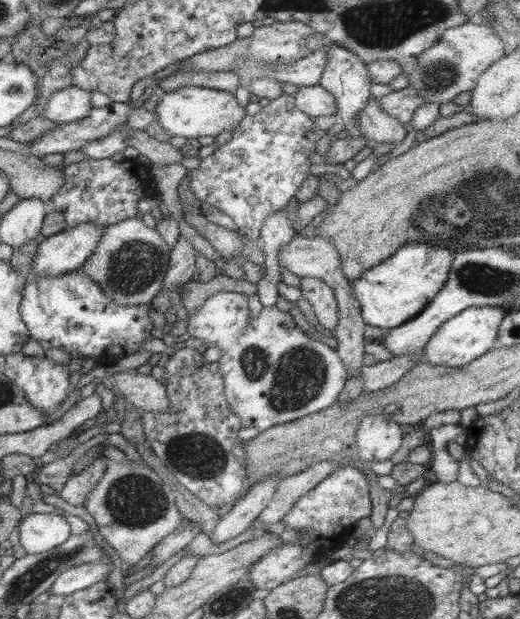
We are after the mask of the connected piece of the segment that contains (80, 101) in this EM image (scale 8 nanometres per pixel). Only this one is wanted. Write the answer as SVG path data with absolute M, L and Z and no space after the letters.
M71 85L53 92L46 108L42 109L42 117L55 123L70 123L84 119L92 110L92 92Z

